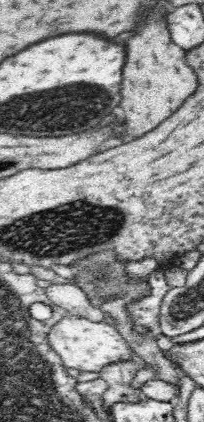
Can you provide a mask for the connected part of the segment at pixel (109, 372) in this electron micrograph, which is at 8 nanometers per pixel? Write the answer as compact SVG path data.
M117 360L111 362L103 369L99 370L100 377L108 384L108 389L102 394L104 402L109 404L113 402L137 402L137 398L133 395L134 389L131 387L131 382L137 374L137 366L130 360Z

